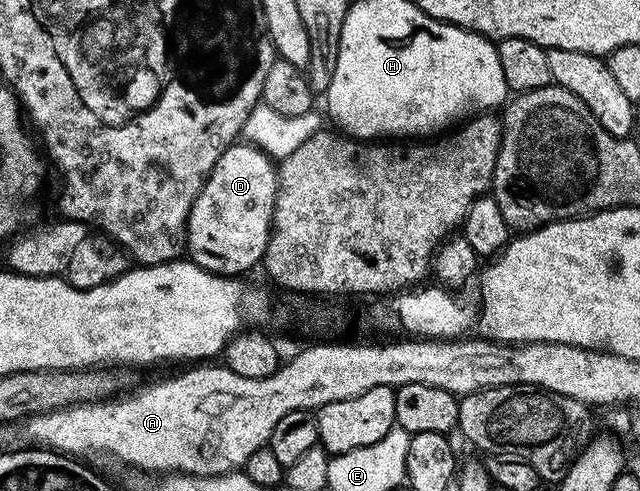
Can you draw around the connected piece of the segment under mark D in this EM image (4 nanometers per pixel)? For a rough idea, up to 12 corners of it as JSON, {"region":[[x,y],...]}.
{"region":[[235,142],[192,202],[189,259],[218,276],[263,263],[275,161]]}

